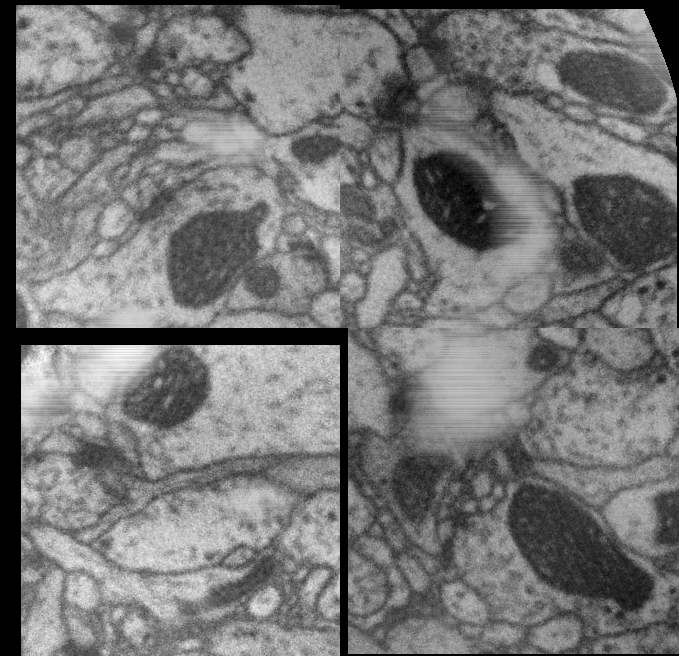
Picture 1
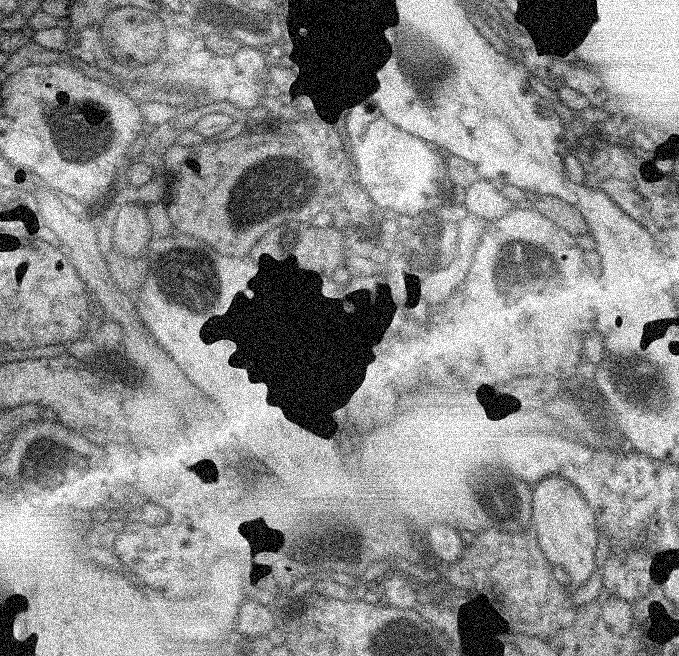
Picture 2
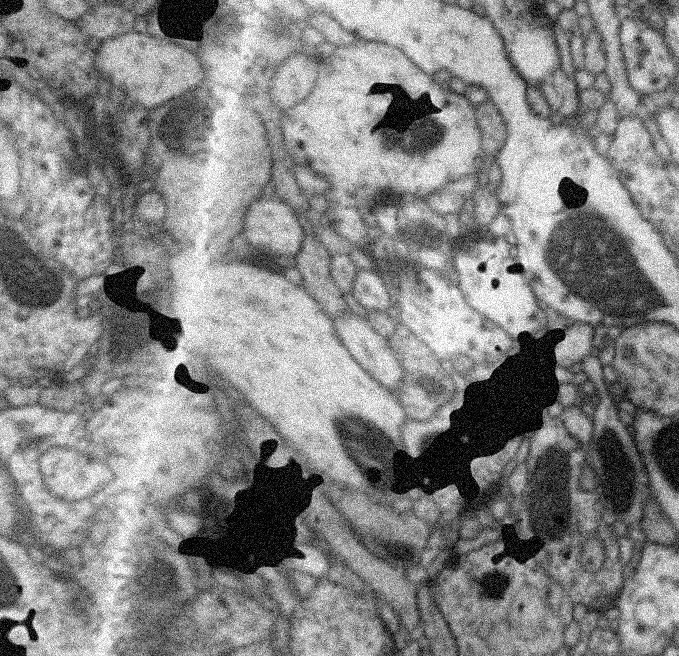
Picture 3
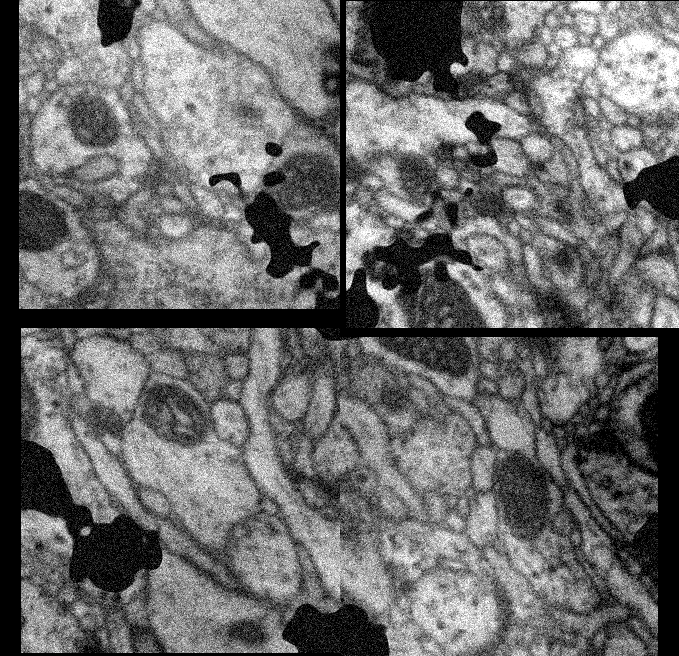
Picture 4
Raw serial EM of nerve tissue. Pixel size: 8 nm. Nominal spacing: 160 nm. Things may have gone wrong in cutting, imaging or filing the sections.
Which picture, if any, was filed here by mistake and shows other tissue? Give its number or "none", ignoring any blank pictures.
none

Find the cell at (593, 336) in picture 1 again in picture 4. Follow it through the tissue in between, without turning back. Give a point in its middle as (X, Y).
(115, 370)

